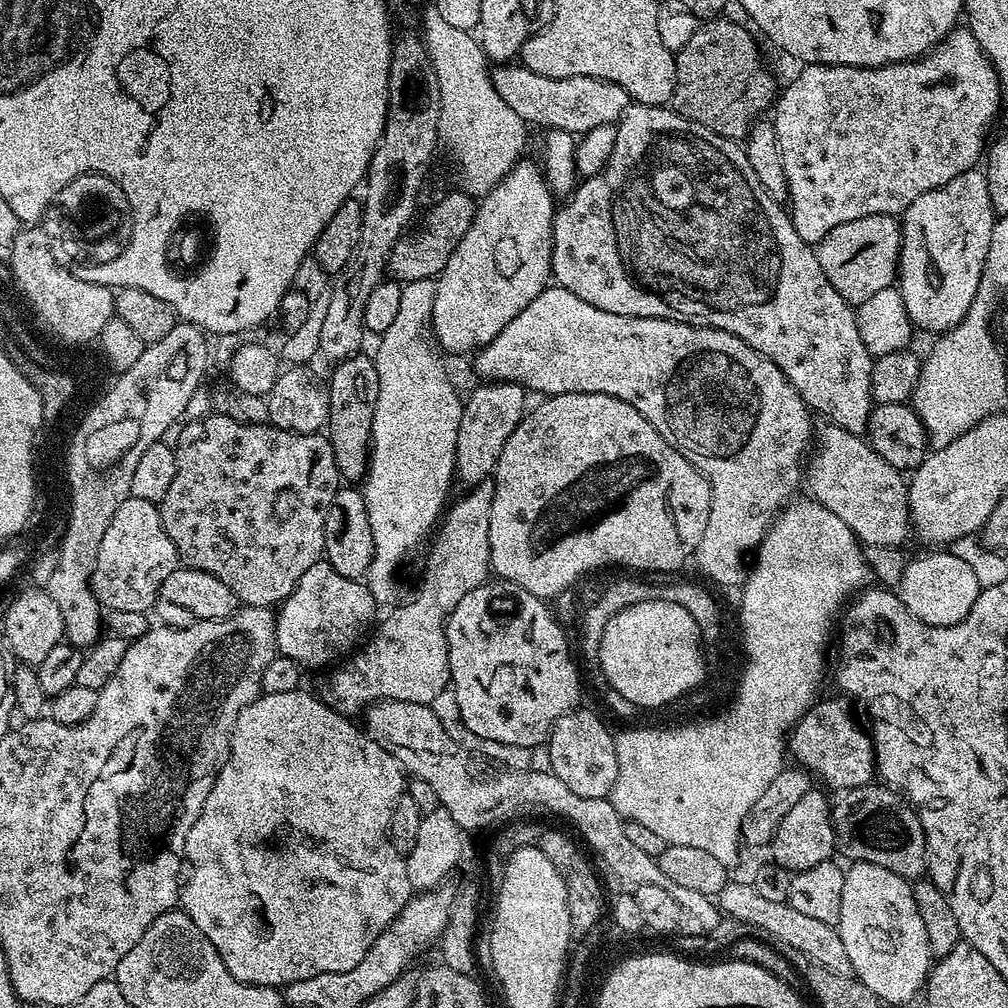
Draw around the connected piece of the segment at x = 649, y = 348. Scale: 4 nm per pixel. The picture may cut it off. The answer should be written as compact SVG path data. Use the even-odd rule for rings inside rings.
M549 286L542 294L538 294L538 298L534 298L534 302L530 302L530 306L526 306L526 310L522 310L522 314L518 314L518 318L514 318L514 322L505 326L502 334L498 334L498 338L494 338L479 349L474 359L479 379L484 382L505 380L511 384L521 384L529 393L541 392L539 395L544 398L558 394L610 394L610 398L622 398L622 402L630 402L630 406L634 406L634 410L638 410L638 414L642 414L642 418L646 418L646 422L650 422L650 426L654 426L654 430L658 430L658 434L662 434L662 438L666 438L666 442L670 442L670 446L674 446L674 450L678 450L678 454L682 454L686 462L693 464L706 478L706 482L710 482L710 518L706 522L706 531L702 533L702 542L698 542L694 557L694 564L700 567L701 574L705 576L703 579L713 580L716 584L743 585L746 575L744 555L748 551L749 555L760 547L774 517L797 495L796 487L799 484L801 487L802 484L802 465L814 440L813 413L798 394L798 390L794 390L786 374L782 374L782 370L778 370L778 366L774 366L770 358L758 354L758 350L742 342L742 338L726 334L720 328L696 328L692 324L662 318L610 314L610 310L598 310L598 306L578 298L578 294L570 290Z

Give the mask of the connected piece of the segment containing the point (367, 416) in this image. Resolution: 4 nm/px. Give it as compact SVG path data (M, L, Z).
M357 354L346 358L345 360L339 361L335 365L336 368L332 372L332 377L327 377L326 385L329 394L329 416L326 425L326 435L329 442L332 444L334 450L334 462L338 466L341 477L348 482L360 482L365 479L368 475L368 457L372 451L372 423L374 422L374 406L378 406L378 370L376 369L375 359L371 355L364 356L365 354Z

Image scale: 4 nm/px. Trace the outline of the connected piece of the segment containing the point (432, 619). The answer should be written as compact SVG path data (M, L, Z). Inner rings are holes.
M495 479L483 480L480 484L471 485L465 491L468 492L465 496L460 496L457 500L455 497L451 501L435 529L434 539L431 541L432 549L429 550L428 561L424 564L424 577L420 580L420 593L417 594L416 600L402 605L401 608L393 607L391 609L393 612L381 622L380 632L373 631L350 657L336 666L338 668L318 689L320 700L326 702L336 712L355 716L354 714L360 710L365 711L381 700L398 700L430 706L433 705L436 697L449 687L451 683L449 650L444 626L454 606L458 606L458 602L462 602L462 598L466 598L470 590L474 590L489 579L492 566L490 506L494 502L495 485Z

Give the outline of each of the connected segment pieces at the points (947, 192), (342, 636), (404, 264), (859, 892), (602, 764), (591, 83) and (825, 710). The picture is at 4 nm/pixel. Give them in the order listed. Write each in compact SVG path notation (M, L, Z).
M973 170L958 174L958 178L950 178L950 182L946 182L946 186L942 186L938 190L926 190L926 194L921 194L919 198L914 198L914 202L910 202L910 206L902 214L900 220L900 266L898 269L898 287L902 294L902 302L909 320L917 329L920 328L924 332L932 332L931 334L943 334L954 326L958 326L958 322L962 322L962 318L966 318L966 310L970 310L970 306L974 302L974 298L980 289L980 279L984 273L984 263L988 257L990 250L990 234L994 230L997 222L996 211L992 209L990 202L990 186L986 182L983 171Z
M321 558L314 566L310 566L310 570L306 570L306 574L302 574L302 578L298 578L298 586L294 586L294 590L285 598L284 603L279 605L276 612L277 653L298 662L304 670L320 668L331 660L339 661L345 654L351 653L361 637L369 631L368 623L376 611L378 605L367 583L342 578L342 574L334 570L334 566L330 566L327 560Z
M451 191L446 193L424 217L421 215L420 225L418 220L415 227L401 236L392 248L392 257L388 259L388 272L395 279L401 282L415 282L439 276L446 262L450 262L450 254L454 254L458 242L466 238L466 230L470 230L470 222L474 222L477 201L462 191Z
M857 860L849 863L844 868L838 931L842 946L846 946L846 958L850 958L851 975L864 983L866 990L873 992L885 1005L904 1004L915 998L916 991L918 996L925 987L934 957L926 938L926 925L922 923L922 914L918 914L918 902L914 902L909 881L874 862Z
M573 710L567 712L558 722L554 722L552 733L548 735L547 767L574 794L582 794L582 798L611 797L612 787L618 778L618 754L616 753L616 737L613 729L608 729L592 712Z
M516 62L493 67L490 75L494 90L498 90L498 98L502 98L502 102L506 102L506 106L510 106L510 110L514 110L514 114L518 114L525 124L537 124L541 130L556 129L583 134L594 130L594 126L616 124L630 107L626 90L614 82L598 78L546 78Z
M824 700L812 705L808 713L799 720L792 729L786 740L786 748L797 765L805 772L811 774L817 781L829 784L832 788L847 790L857 788L863 784L873 783L876 771L876 752L872 748L872 738L867 731L864 732L856 725L856 720L852 717L852 712L848 709L849 701L844 700Z

